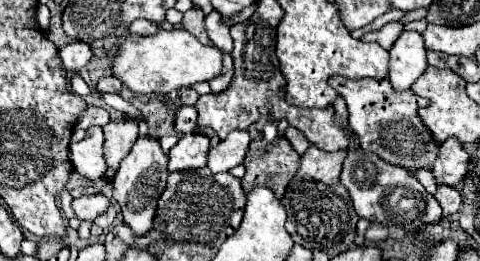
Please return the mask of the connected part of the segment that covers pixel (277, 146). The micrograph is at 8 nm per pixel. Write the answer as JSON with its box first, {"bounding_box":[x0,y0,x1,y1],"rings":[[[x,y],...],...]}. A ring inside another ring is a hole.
{"bounding_box":[241,135,301,197],"rings":[[[277,135],[271,143],[265,139],[253,139],[245,155],[245,177],[241,185],[249,193],[255,185],[267,185],[277,197],[283,197],[289,181],[299,171],[301,157],[291,147],[285,135]]]}

